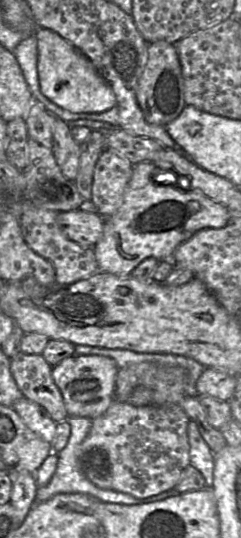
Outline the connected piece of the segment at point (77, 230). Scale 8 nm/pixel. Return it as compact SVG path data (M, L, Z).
M82 210L57 213L57 225L63 234L82 247L93 247L103 236L104 218Z

